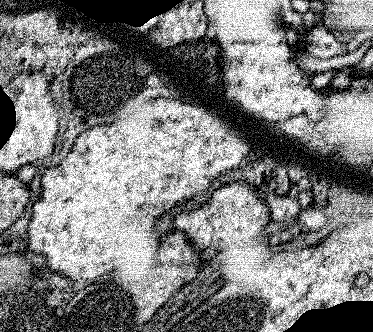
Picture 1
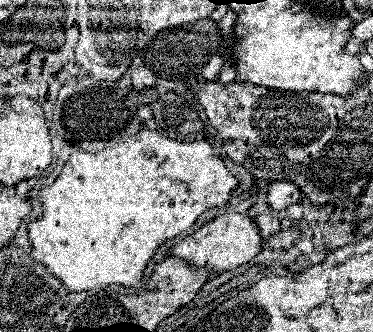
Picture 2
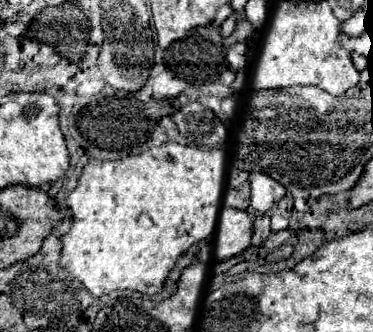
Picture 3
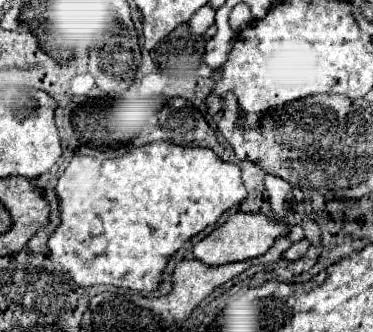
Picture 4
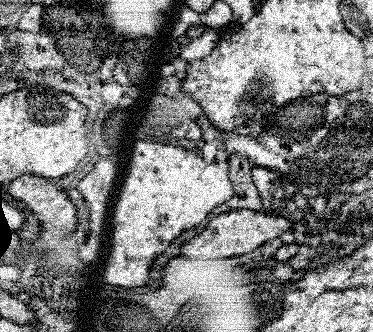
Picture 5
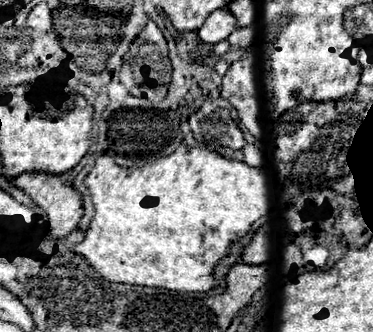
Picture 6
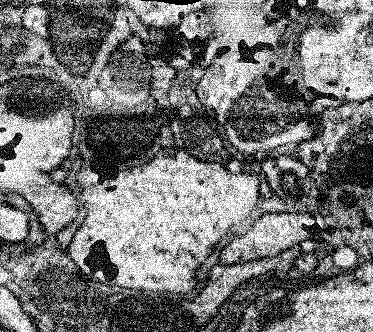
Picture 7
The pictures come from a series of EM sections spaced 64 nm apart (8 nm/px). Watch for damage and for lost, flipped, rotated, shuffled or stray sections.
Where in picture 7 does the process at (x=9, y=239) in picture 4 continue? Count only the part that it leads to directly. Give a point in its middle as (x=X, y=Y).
(x=56, y=207)

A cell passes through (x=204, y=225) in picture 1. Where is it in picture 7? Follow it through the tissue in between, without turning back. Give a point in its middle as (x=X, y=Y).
(x=273, y=233)

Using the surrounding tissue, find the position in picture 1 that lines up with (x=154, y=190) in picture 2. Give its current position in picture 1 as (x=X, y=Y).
(x=170, y=160)

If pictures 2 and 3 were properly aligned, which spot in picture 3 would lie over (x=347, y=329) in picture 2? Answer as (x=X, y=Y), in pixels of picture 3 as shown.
(x=328, y=323)

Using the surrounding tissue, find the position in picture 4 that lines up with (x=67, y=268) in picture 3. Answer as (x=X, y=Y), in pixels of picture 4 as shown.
(x=48, y=262)

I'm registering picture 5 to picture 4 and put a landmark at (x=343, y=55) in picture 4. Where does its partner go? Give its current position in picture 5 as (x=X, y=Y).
(x=326, y=52)

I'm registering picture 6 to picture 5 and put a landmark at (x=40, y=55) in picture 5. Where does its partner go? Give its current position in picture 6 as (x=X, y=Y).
(x=40, y=53)

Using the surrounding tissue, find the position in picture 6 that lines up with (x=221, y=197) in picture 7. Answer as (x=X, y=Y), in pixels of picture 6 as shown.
(x=248, y=196)

